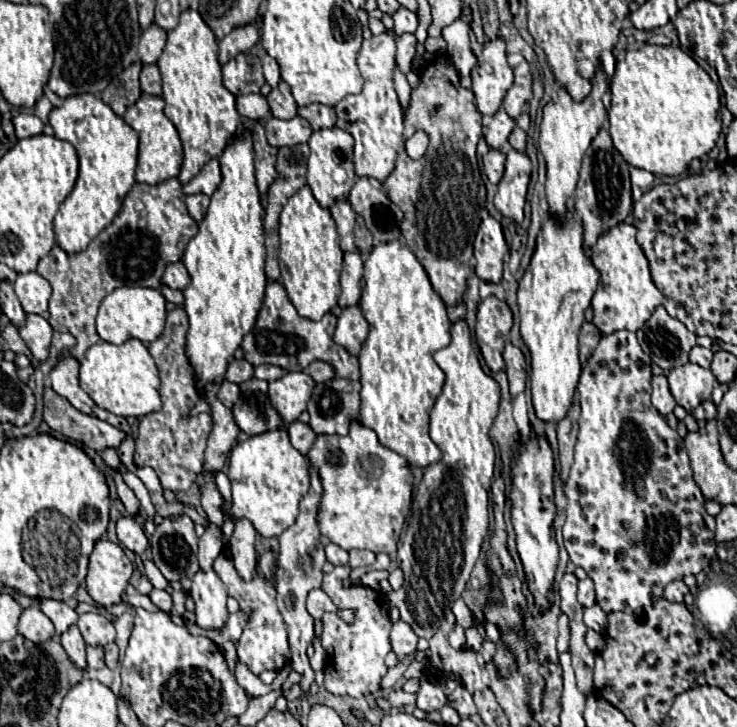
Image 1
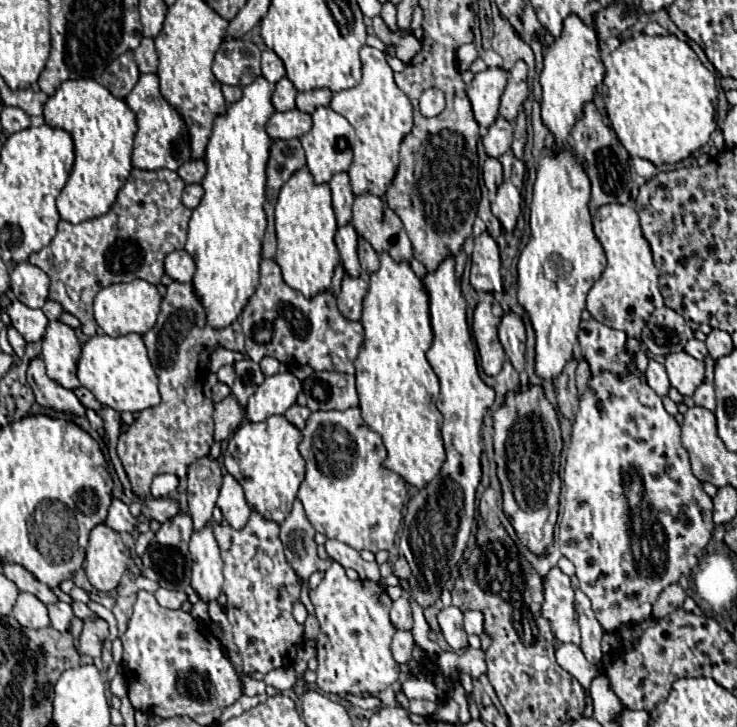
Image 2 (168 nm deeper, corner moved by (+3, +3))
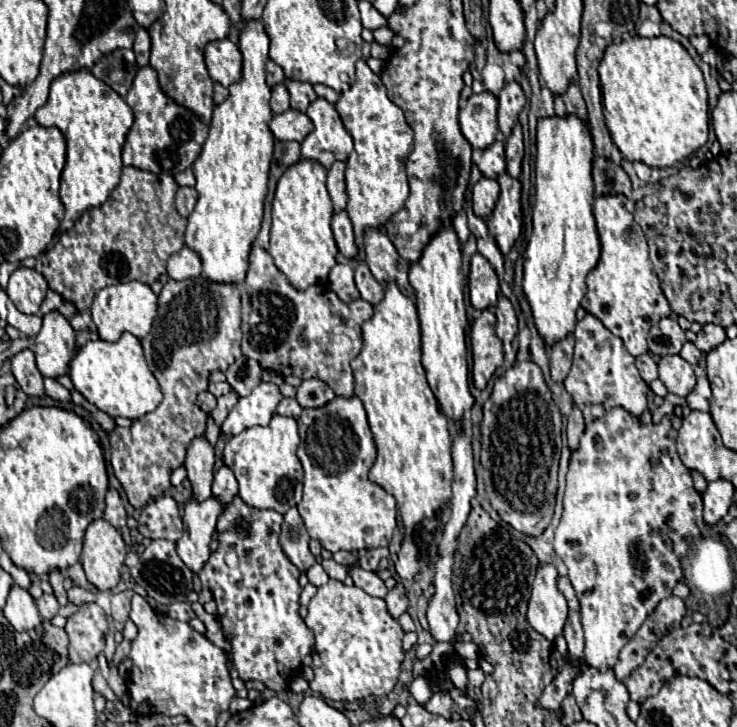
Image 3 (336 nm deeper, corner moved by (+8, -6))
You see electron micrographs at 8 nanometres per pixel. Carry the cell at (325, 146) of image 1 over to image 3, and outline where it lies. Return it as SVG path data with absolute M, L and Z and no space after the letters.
M317 99L307 109L315 129L301 141L301 159L309 159L329 169L335 161L347 161L353 139L345 131L339 113L325 99Z

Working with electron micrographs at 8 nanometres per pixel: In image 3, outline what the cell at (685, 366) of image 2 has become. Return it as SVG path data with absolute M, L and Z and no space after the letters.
M679 355L661 357L659 379L665 383L669 393L675 393L679 397L687 397L695 387L695 371Z

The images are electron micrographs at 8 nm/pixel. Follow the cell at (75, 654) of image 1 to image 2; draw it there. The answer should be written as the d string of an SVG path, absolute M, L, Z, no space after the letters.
M58 600L58 602L54 602L54 604L48 604L46 608L48 608L50 624L52 624L54 628L58 628L60 632L70 630L70 620L72 620L72 616L74 616L74 612L72 612L70 604L66 604L66 602L60 602L60 600Z

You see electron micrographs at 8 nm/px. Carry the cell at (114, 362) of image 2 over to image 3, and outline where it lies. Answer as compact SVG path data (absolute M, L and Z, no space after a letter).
M123 333L119 341L107 343L107 341L89 341L83 345L77 355L69 363L69 377L75 385L75 389L97 409L109 413L111 417L127 417L127 419L139 419L161 403L163 395L157 385L157 379L147 367L147 361L143 357L143 349L137 337L131 333Z

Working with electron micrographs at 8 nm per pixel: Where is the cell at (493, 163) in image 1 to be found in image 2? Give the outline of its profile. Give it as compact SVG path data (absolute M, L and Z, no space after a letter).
M486 158L484 162L484 170L482 170L482 176L484 176L484 184L486 188L494 194L502 182L502 164L494 158Z

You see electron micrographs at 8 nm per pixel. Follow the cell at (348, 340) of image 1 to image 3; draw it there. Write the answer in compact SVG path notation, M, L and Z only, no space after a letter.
M337 263L329 273L329 285L341 297L341 301L359 299L359 289L353 281L353 267L349 263Z

